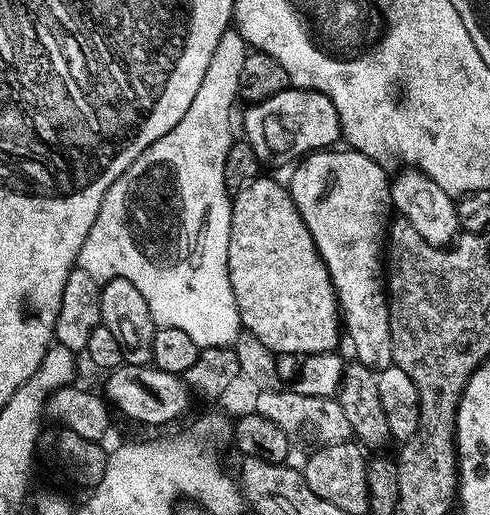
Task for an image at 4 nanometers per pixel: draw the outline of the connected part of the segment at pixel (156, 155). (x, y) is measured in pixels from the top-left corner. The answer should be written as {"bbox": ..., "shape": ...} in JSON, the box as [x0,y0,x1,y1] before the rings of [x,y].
{"bbox":[76,34,248,349],"shape":[[[227,34],[220,38],[218,49],[212,54],[212,58],[208,62],[208,70],[196,90],[192,106],[188,106],[184,116],[176,122],[176,126],[172,130],[168,130],[168,134],[164,134],[159,140],[150,143],[140,154],[140,158],[136,158],[136,162],[127,164],[125,172],[119,172],[116,182],[112,182],[112,186],[108,186],[108,190],[102,199],[100,210],[96,214],[96,222],[89,234],[86,235],[86,241],[82,243],[82,248],[78,251],[76,261],[77,267],[79,269],[82,267],[92,279],[98,280],[97,282],[114,280],[118,276],[128,282],[132,282],[132,286],[136,286],[136,290],[140,290],[140,294],[144,294],[144,302],[148,302],[148,310],[150,311],[153,323],[163,328],[176,326],[176,330],[184,330],[184,334],[188,334],[192,338],[192,342],[196,342],[198,349],[206,347],[231,347],[237,342],[239,334],[244,330],[242,319],[236,306],[234,291],[230,285],[230,271],[228,270],[228,242],[230,241],[232,196],[226,187],[224,162],[226,161],[227,154],[230,153],[232,143],[232,137],[230,137],[230,107],[234,104],[234,95],[237,97],[240,92],[242,67],[247,55],[248,45],[245,38],[240,34]]]}

